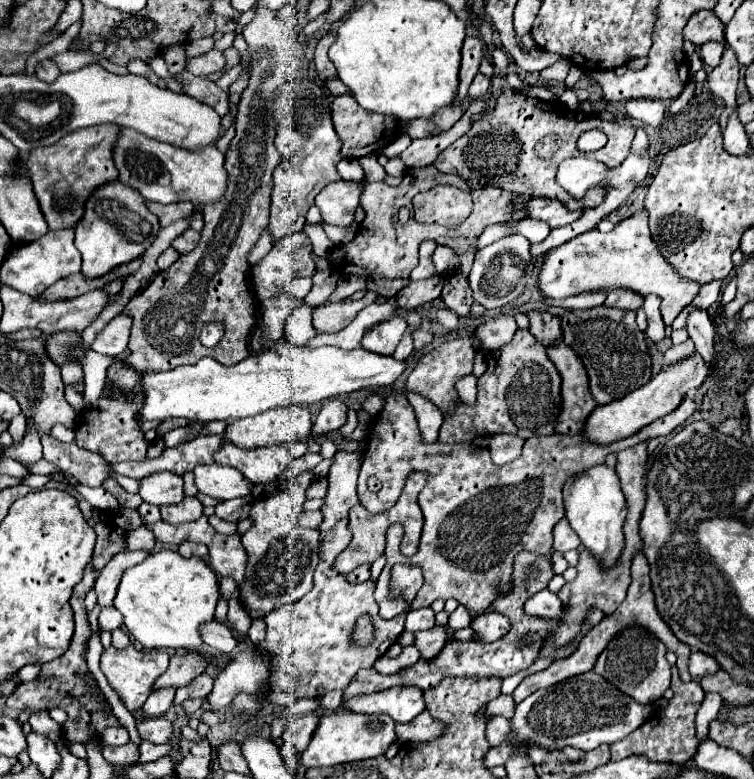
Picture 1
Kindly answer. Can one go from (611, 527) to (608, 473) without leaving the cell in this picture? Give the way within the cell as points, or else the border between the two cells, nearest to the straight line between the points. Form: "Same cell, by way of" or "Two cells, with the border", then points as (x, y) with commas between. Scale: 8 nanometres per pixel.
Same cell, by way of (613, 525), (611, 513)

